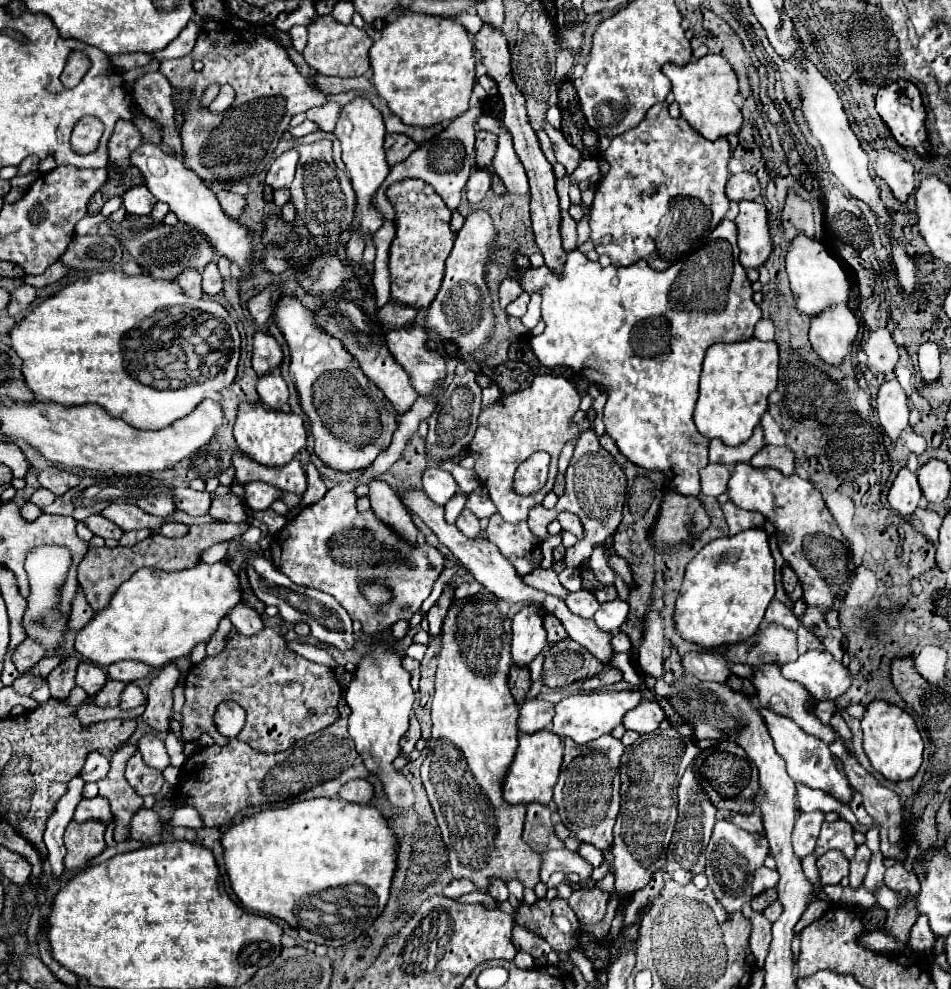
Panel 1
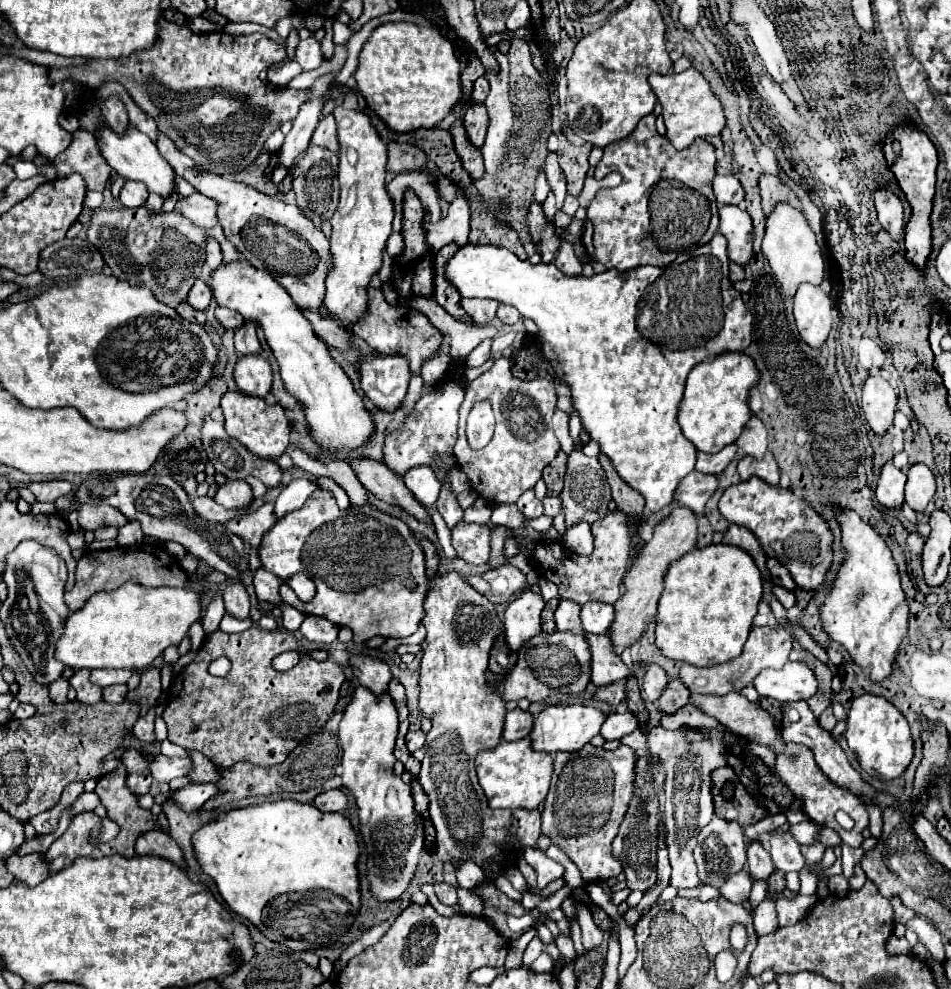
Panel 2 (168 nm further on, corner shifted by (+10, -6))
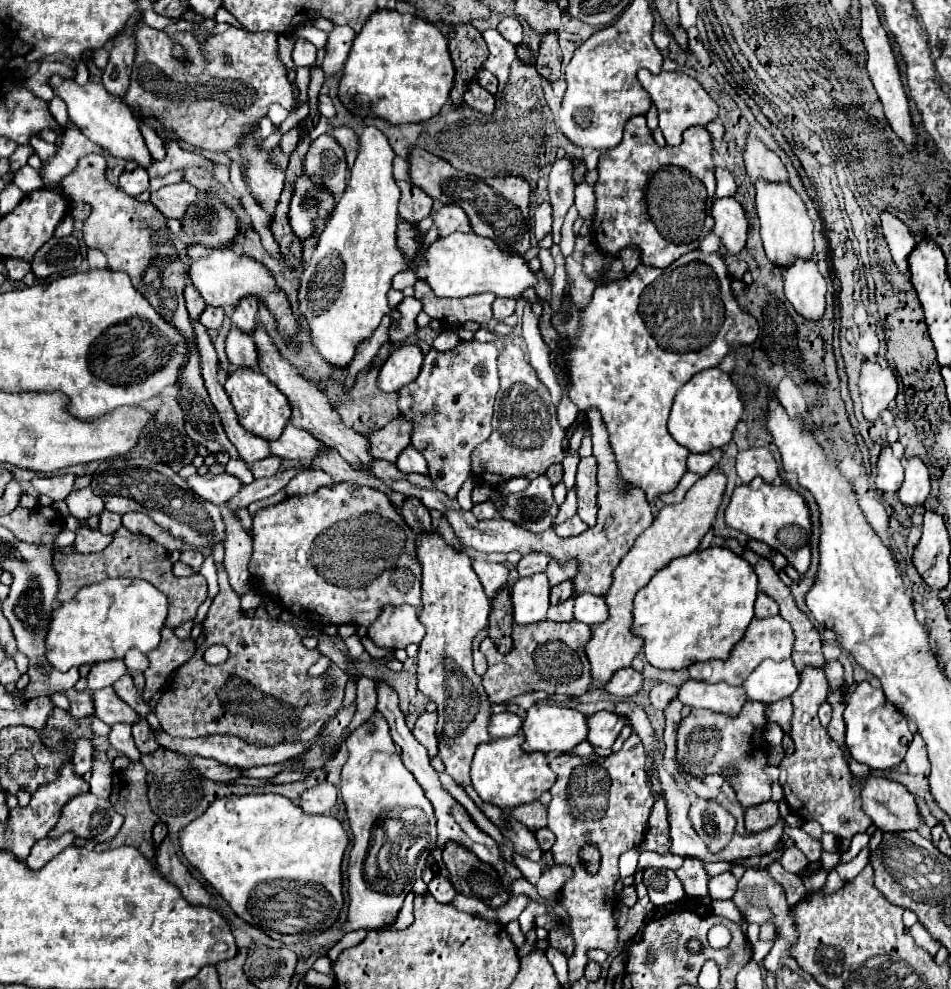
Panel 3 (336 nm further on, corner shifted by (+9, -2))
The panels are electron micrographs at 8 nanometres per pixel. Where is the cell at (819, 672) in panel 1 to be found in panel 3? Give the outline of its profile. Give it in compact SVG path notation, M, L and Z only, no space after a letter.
M792 659L786 661L762 661L754 673L744 681L746 697L752 701L774 703L784 697L790 697L800 685L800 675L792 665Z

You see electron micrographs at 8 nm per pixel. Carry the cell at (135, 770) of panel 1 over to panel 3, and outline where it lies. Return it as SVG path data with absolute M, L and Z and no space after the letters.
M116 723L116 725L112 725L108 739L110 739L110 745L116 751L120 751L122 755L126 755L130 761L136 763L140 759L140 751L136 749L136 745L132 741L132 733L130 733L130 725L128 723Z

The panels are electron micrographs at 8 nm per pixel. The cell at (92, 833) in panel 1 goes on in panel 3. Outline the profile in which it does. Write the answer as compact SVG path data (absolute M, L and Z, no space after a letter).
M88 791L72 797L72 801L64 805L56 829L52 829L48 837L60 837L62 833L72 831L76 837L100 843L110 841L118 833L120 825L122 817L114 811L110 799L96 797Z

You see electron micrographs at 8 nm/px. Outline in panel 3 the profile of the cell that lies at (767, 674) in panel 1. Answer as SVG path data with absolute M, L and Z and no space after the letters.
M870 777L864 785L856 781L856 785L862 791L862 807L866 815L872 819L872 823L880 831L908 831L908 829L918 829L918 825L922 825L922 819L916 811L918 809L916 801L904 785L890 779L882 779L882 777Z

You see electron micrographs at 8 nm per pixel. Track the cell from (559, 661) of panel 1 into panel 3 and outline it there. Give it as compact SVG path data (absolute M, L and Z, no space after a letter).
M540 621L532 625L514 625L512 649L502 655L494 641L488 637L482 641L480 651L488 659L488 671L482 677L482 685L492 703L510 701L516 695L546 691L548 695L580 697L590 687L590 665L584 653L584 645L590 637L590 627L580 621L554 623Z

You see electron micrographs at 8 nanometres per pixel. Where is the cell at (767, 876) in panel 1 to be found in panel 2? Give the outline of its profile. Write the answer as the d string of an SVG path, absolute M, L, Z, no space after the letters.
M739 871L735 875L731 875L725 885L721 887L721 895L731 901L731 903L745 903L751 895L751 875L747 871Z

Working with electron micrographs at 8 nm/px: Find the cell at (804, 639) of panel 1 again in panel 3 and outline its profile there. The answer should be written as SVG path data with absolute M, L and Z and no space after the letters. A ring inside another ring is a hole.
M806 667L802 671L802 683L792 695L792 739L796 751L790 757L784 757L780 763L780 785L792 813L800 815L802 819L818 821L824 833L832 833L838 839L852 839L854 835L864 833L872 821L860 805L860 791L852 785L854 779L842 751L818 721L818 709L826 701L826 695L828 681L824 671ZM840 817L846 817L848 823L840 823Z

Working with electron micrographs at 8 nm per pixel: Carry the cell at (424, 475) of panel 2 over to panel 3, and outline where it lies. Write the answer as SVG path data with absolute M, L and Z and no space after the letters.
M408 445L404 453L400 453L400 457L396 459L396 467L404 473L422 473L422 475L428 473L426 459L412 445Z

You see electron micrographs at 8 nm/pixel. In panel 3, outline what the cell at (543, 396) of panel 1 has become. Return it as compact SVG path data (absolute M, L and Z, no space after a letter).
M508 343L498 351L498 371L500 371L500 391L496 397L492 435L488 441L480 443L472 451L472 479L488 485L502 485L512 477L522 477L526 473L546 473L554 463L562 463L562 439L564 429L558 425L556 407L550 399L546 385L536 377L536 371L526 359L526 353Z

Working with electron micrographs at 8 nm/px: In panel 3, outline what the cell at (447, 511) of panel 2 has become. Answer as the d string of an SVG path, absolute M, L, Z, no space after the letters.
M464 343L456 345L450 351L430 349L424 357L424 367L412 383L404 385L398 391L398 409L408 421L412 421L412 445L426 457L430 479L436 483L440 491L448 497L456 497L462 483L470 477L470 453L476 445L486 441L492 433L492 413L494 399L498 393L498 371L496 371L496 355L498 349L492 343Z

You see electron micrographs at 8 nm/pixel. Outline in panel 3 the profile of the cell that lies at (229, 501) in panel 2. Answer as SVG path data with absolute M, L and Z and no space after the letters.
M194 473L192 477L186 479L186 483L196 495L200 495L204 501L210 501L214 505L228 503L242 487L240 479L230 473L220 473L220 475Z

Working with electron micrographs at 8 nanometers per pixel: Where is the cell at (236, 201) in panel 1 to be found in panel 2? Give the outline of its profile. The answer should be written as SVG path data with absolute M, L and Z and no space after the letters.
M195 193L191 197L179 199L179 211L197 223L199 227L215 227L217 225L217 205L211 201L211 197L205 197L201 193Z

